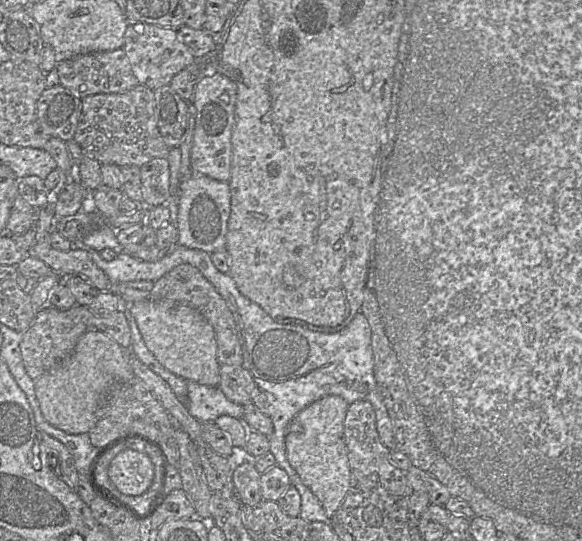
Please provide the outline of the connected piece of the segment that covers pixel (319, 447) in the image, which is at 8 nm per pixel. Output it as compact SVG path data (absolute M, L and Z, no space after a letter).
M324 396L303 408L292 420L302 425L301 432L286 429L287 459L302 483L319 499L329 518L332 518L340 507L350 486L350 467L344 436L348 405L340 396Z

